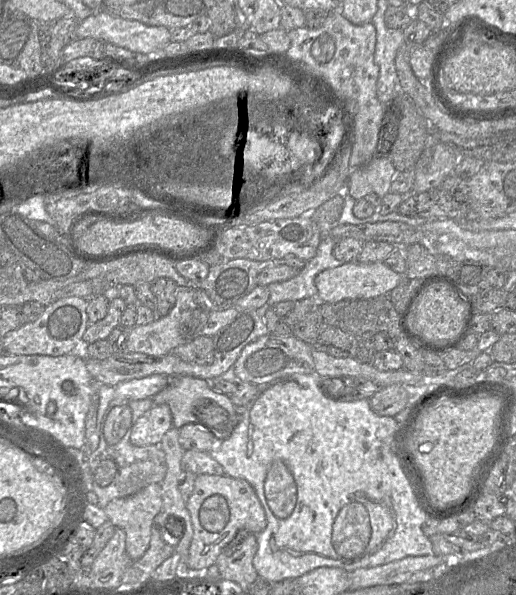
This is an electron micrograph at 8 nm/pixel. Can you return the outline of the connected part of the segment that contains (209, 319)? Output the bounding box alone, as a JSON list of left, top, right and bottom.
[125,286,238,356]

